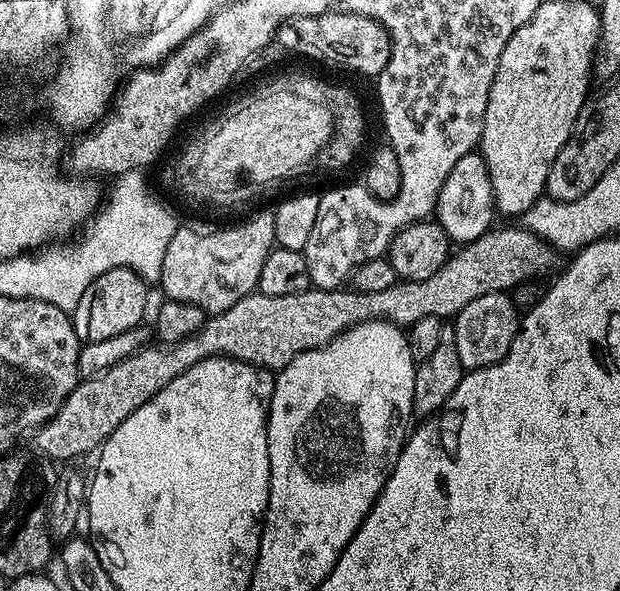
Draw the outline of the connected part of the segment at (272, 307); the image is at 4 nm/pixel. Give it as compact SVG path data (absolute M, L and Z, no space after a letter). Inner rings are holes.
M516 226L506 230L493 228L478 236L478 240L463 243L450 253L434 276L408 282L397 280L383 292L309 288L306 292L294 292L294 296L266 296L259 292L247 294L238 300L238 304L226 308L226 312L211 315L198 332L177 342L143 346L134 352L134 356L126 356L126 360L114 364L114 368L106 368L98 376L77 382L74 392L66 396L62 408L58 408L47 424L35 431L35 449L48 460L80 458L91 450L92 453L99 451L126 416L162 392L174 376L207 358L233 358L260 366L263 370L278 372L290 364L294 356L325 346L352 326L383 320L407 328L426 316L452 320L458 312L462 312L462 308L466 308L466 304L470 304L470 300L478 300L478 296L512 292L515 286L531 278L540 278L552 269L555 271L557 251L537 234Z

